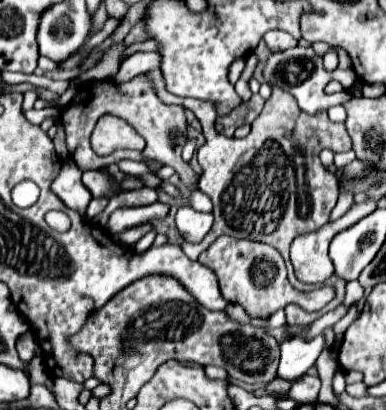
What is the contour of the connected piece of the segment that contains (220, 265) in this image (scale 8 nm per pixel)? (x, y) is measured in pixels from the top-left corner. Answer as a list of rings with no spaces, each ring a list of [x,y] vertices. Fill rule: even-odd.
[[[220,236],[208,250],[200,254],[198,260],[218,276],[218,284],[224,300],[228,300],[230,304],[244,306],[244,310],[250,316],[258,316],[258,318],[272,316],[276,310],[292,302],[306,306],[306,310],[320,310],[324,308],[324,304],[328,304],[334,298],[334,290],[328,286],[322,286],[308,294],[294,290],[286,278],[286,266],[280,252],[276,252],[276,248],[262,242]]]

